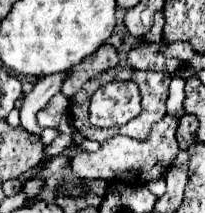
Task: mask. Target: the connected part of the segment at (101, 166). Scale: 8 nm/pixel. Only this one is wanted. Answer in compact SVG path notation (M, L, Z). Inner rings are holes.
M166 114L162 120L158 120L150 134L148 140L140 142L140 140L132 140L126 136L114 136L110 140L106 140L98 152L78 152L72 156L70 150L66 150L66 156L70 158L72 170L80 176L80 178L102 178L108 182L122 182L122 184L132 184L132 176L136 178L136 182L146 184L152 180L158 180L158 176L162 176L166 172L166 168L174 162L174 158L178 156L178 144L176 144L176 126L178 122Z

